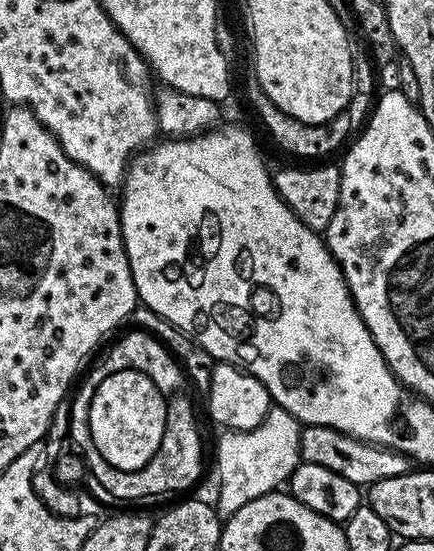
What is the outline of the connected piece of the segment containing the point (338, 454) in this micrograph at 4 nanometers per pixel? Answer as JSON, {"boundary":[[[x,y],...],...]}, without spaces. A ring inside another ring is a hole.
{"boundary":[[[323,425],[302,426],[299,449],[304,462],[323,465],[323,469],[331,469],[331,473],[339,473],[339,477],[347,477],[347,481],[358,485],[383,481],[383,477],[399,477],[399,473],[407,473],[411,469],[409,456],[400,455],[398,451],[391,451],[388,447],[379,447],[375,443],[364,443],[339,429]]]}

